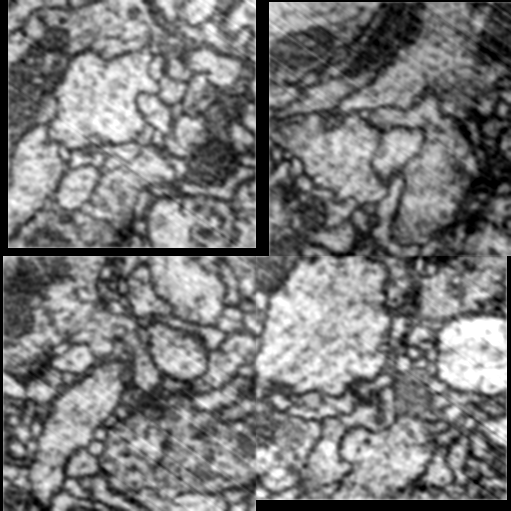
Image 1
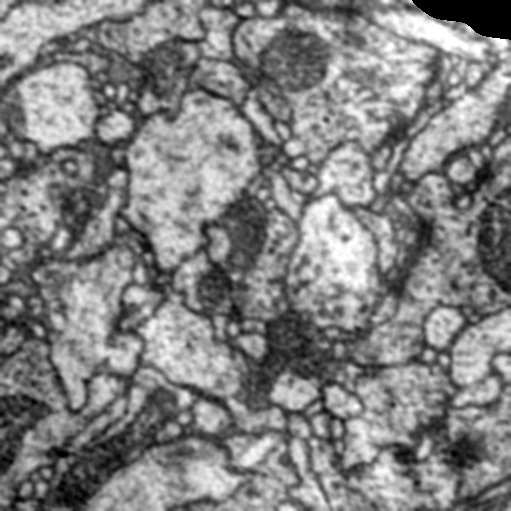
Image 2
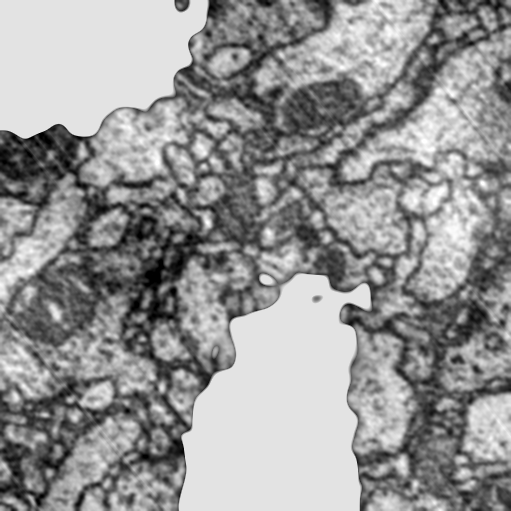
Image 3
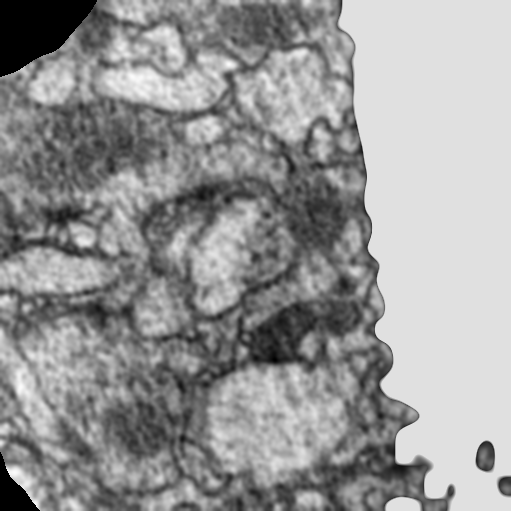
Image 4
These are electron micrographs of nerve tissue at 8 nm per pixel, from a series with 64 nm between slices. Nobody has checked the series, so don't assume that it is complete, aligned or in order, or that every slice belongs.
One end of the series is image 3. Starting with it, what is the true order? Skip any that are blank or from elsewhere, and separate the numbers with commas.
3, 1, 4, 2

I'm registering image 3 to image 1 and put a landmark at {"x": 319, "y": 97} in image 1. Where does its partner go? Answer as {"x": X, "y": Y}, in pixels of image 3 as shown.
{"x": 345, "y": 147}

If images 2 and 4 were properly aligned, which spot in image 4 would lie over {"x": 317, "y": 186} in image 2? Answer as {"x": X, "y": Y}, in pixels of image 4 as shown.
{"x": 199, "y": 320}

